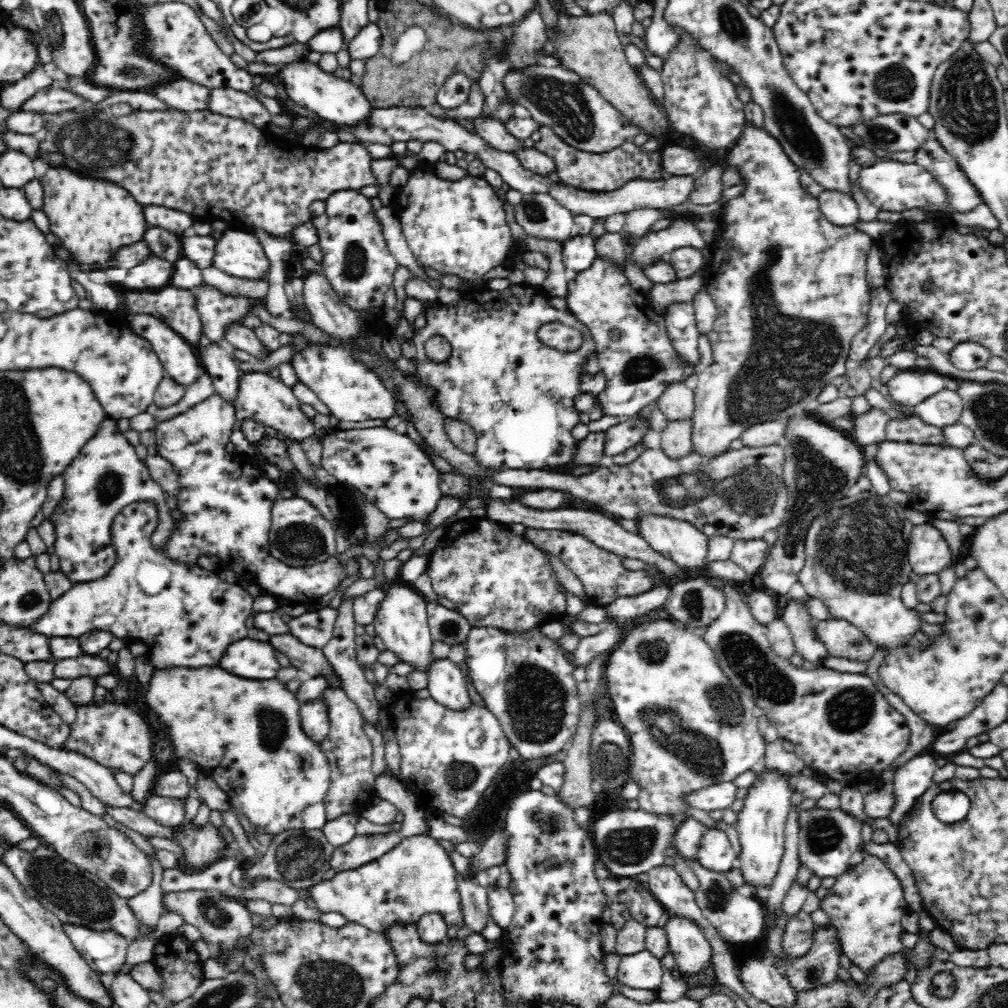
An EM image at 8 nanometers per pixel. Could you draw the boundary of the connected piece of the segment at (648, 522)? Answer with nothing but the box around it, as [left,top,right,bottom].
[636,514,708,573]

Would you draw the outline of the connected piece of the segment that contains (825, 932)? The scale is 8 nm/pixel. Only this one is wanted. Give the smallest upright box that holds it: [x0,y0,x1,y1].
[784,926,841,991]

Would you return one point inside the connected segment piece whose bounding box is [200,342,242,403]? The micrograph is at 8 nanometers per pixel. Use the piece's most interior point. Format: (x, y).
(225, 373)

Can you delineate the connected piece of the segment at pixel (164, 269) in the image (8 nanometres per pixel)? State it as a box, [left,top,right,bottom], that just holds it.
[124,256,174,291]

